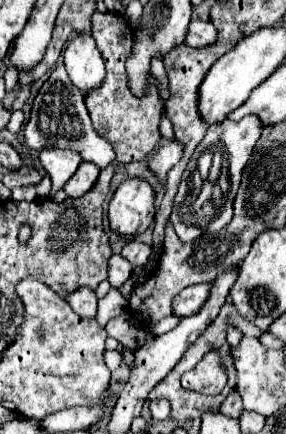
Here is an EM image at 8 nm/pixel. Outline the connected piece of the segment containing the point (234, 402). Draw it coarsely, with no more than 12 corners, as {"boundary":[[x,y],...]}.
{"boundary":[[231,390],[221,404],[221,414],[239,418],[241,396]]}

